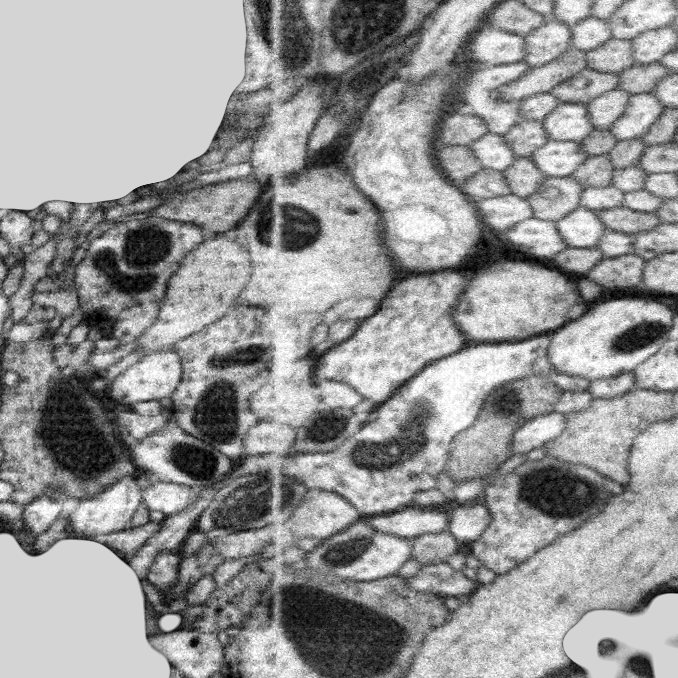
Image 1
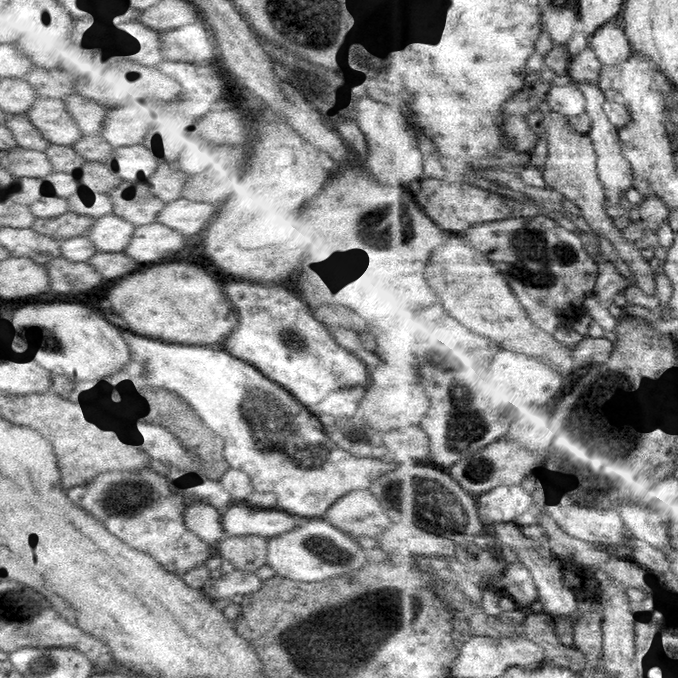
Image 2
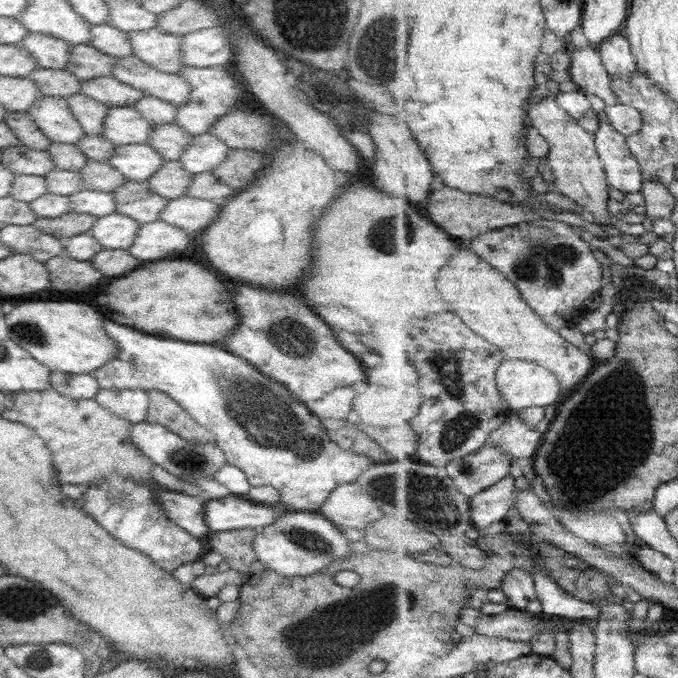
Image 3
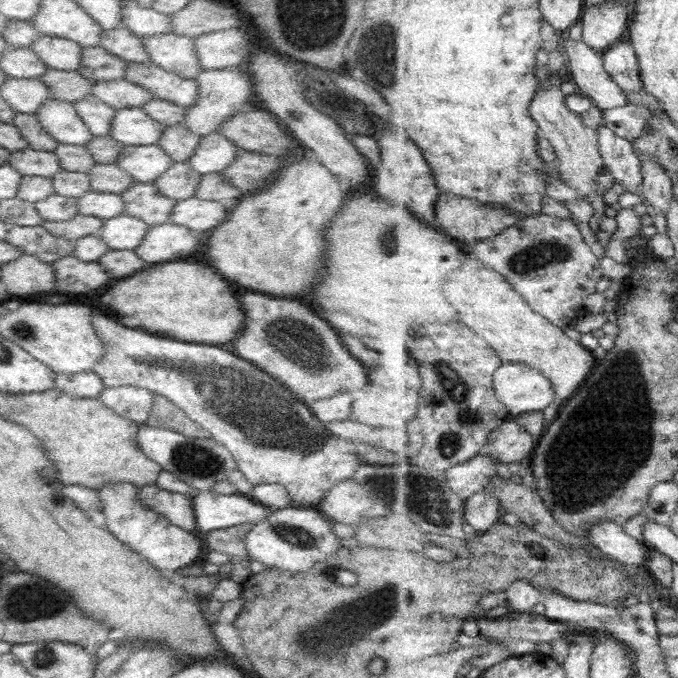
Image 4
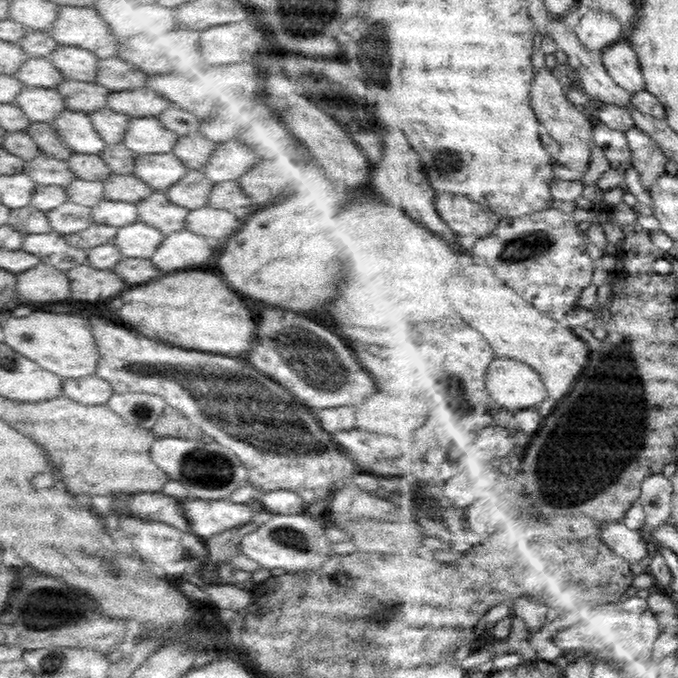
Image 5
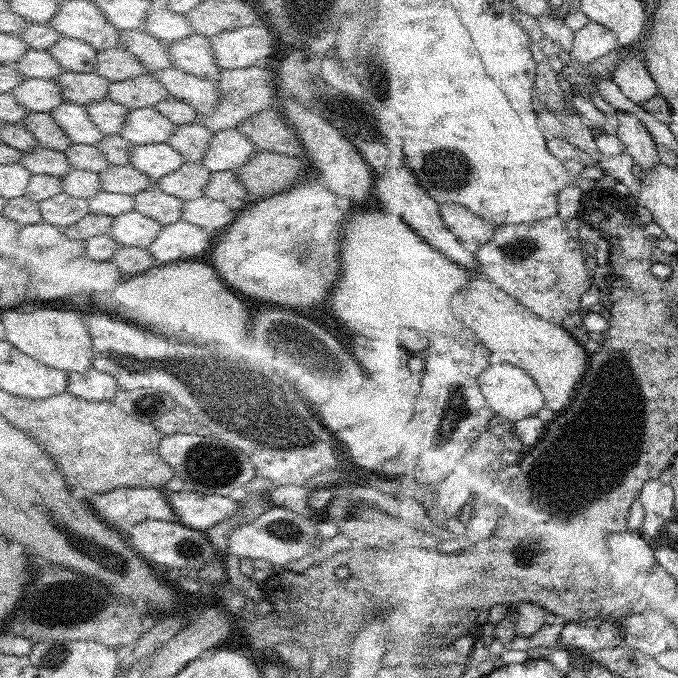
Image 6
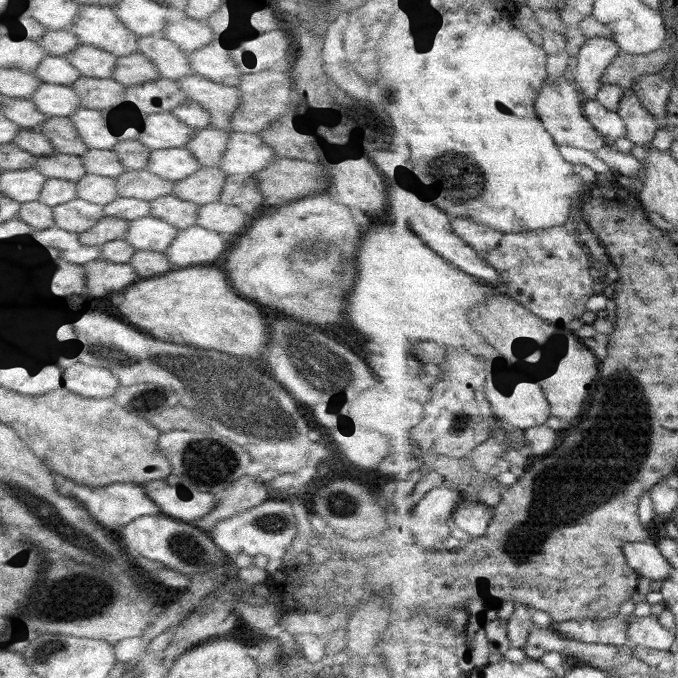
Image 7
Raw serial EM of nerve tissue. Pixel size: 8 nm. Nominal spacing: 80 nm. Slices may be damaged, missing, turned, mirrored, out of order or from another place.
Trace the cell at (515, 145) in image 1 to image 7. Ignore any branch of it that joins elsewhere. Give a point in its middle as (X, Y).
(207, 145)

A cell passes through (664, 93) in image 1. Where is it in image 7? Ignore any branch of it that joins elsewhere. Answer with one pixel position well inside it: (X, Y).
(55, 101)

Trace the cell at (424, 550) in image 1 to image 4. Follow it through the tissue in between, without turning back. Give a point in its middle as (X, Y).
(229, 541)

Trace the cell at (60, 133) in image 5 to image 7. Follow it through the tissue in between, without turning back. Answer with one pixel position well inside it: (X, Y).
(89, 124)

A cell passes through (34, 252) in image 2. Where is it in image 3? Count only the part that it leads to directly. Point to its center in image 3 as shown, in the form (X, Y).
(26, 240)

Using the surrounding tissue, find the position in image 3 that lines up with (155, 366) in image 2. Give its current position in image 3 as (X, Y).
(150, 362)

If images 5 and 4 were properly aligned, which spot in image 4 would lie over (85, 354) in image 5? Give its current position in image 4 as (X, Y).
(80, 347)

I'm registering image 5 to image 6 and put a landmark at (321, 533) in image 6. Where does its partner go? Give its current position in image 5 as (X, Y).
(319, 536)

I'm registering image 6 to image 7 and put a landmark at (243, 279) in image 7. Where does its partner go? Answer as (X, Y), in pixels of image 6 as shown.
(236, 276)

